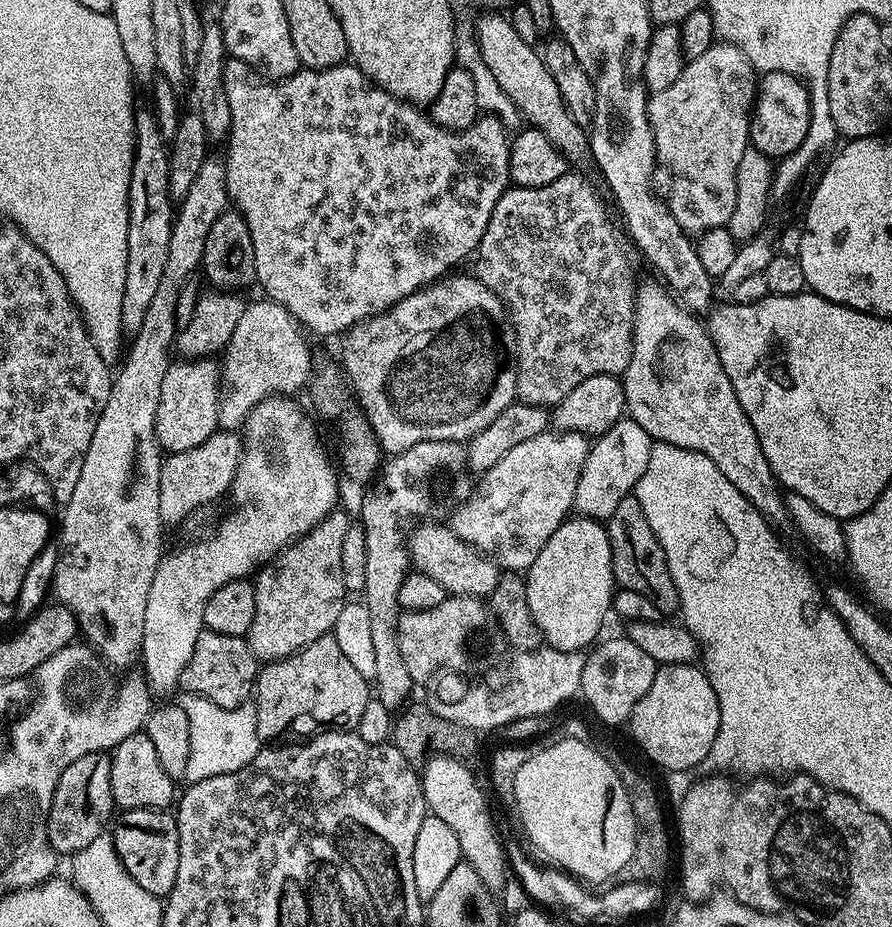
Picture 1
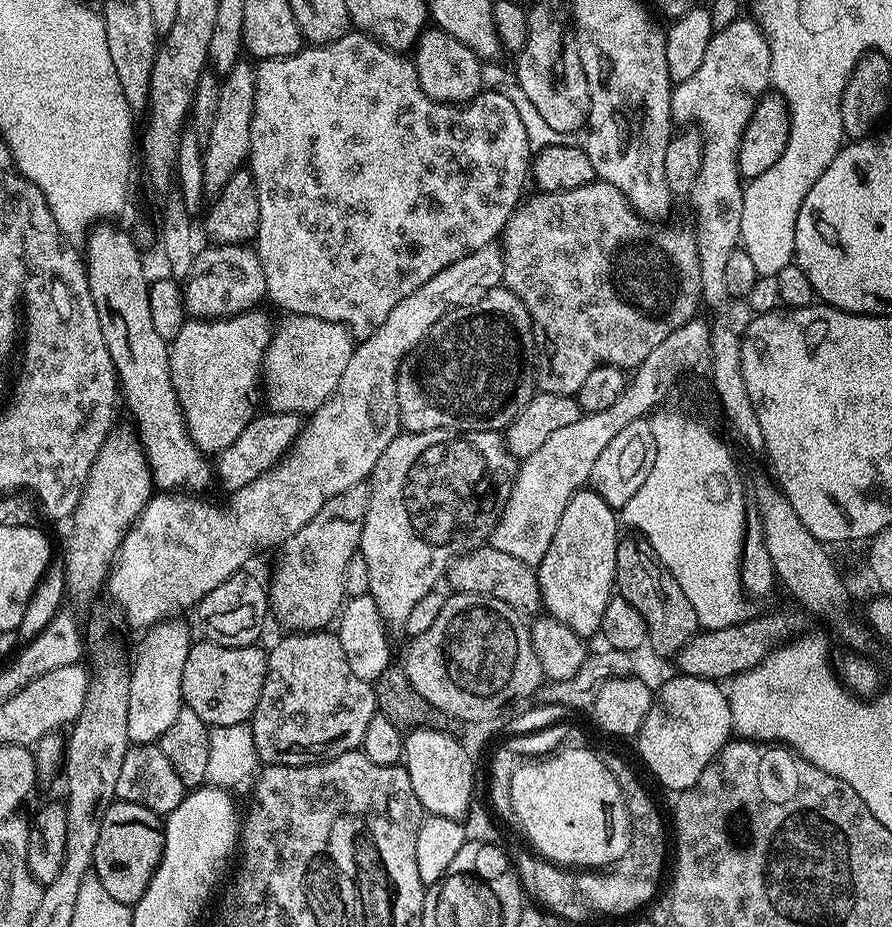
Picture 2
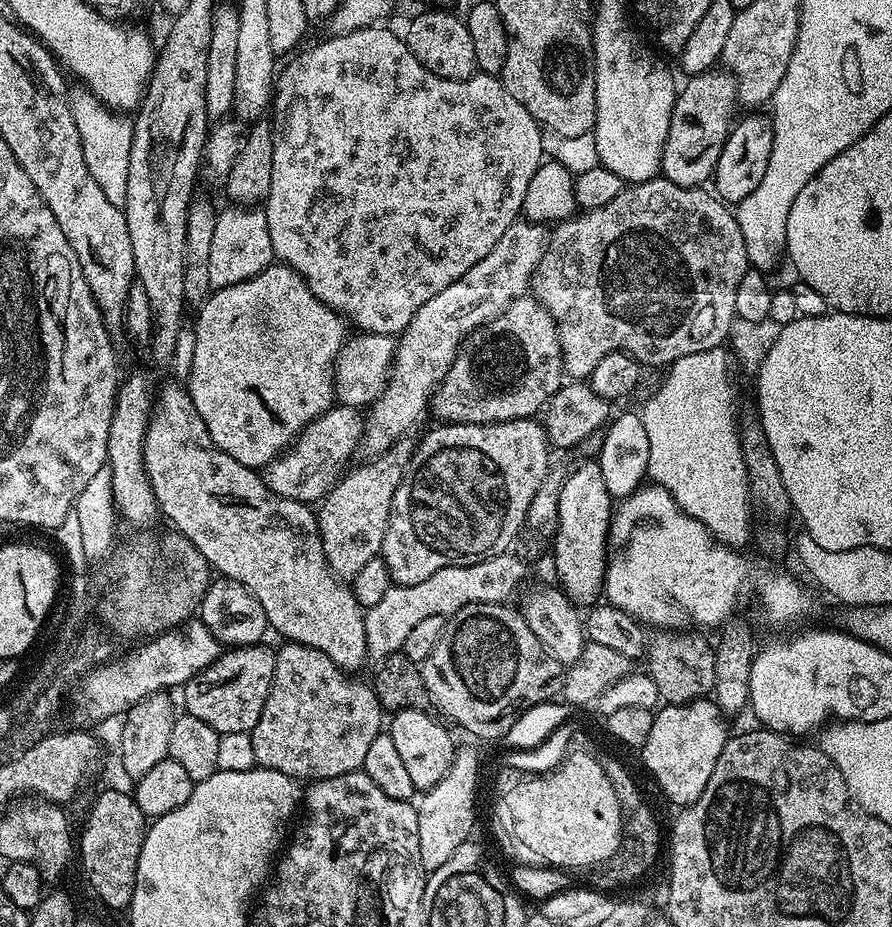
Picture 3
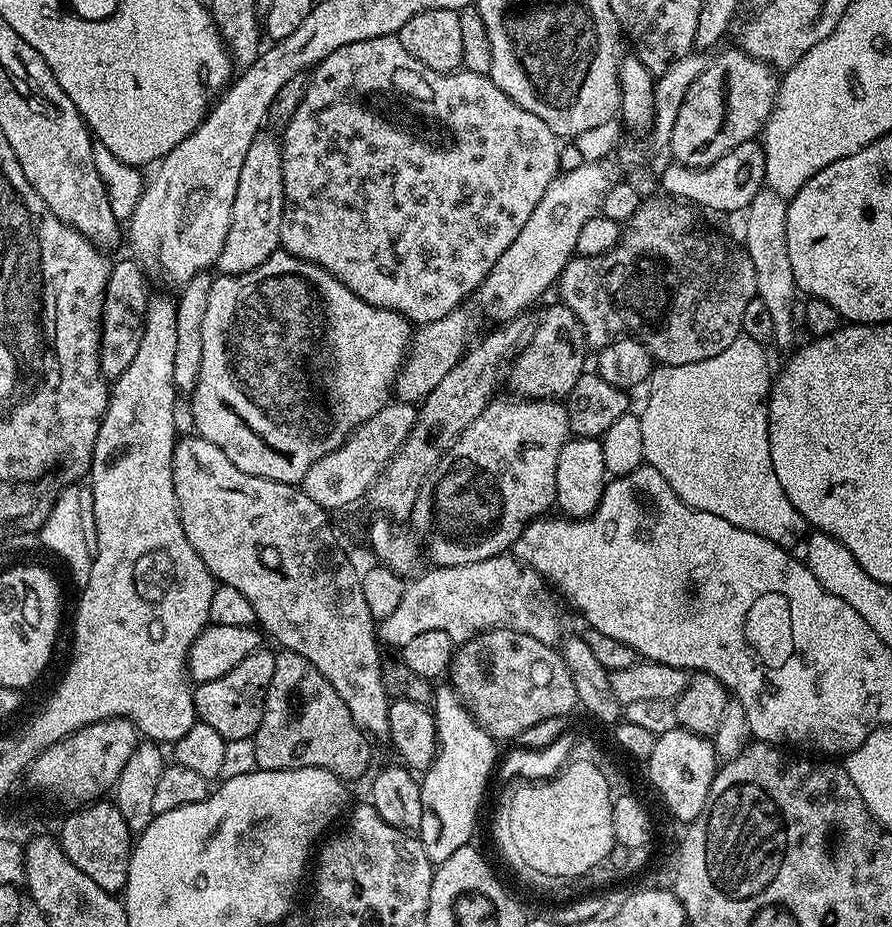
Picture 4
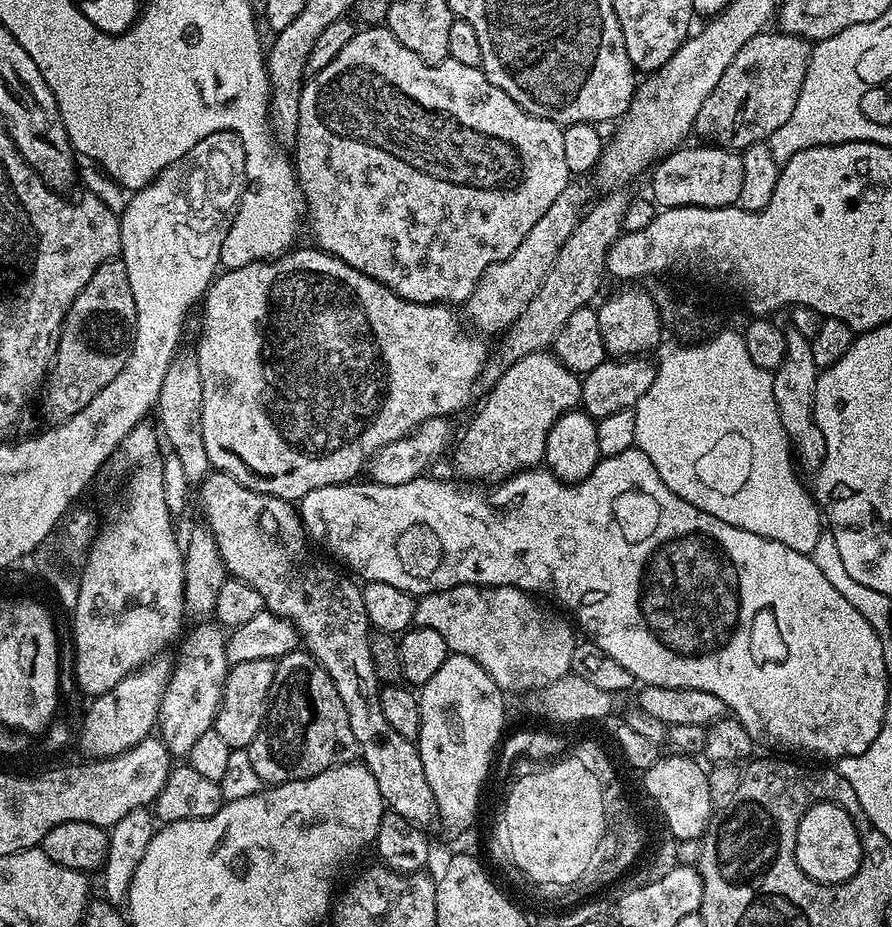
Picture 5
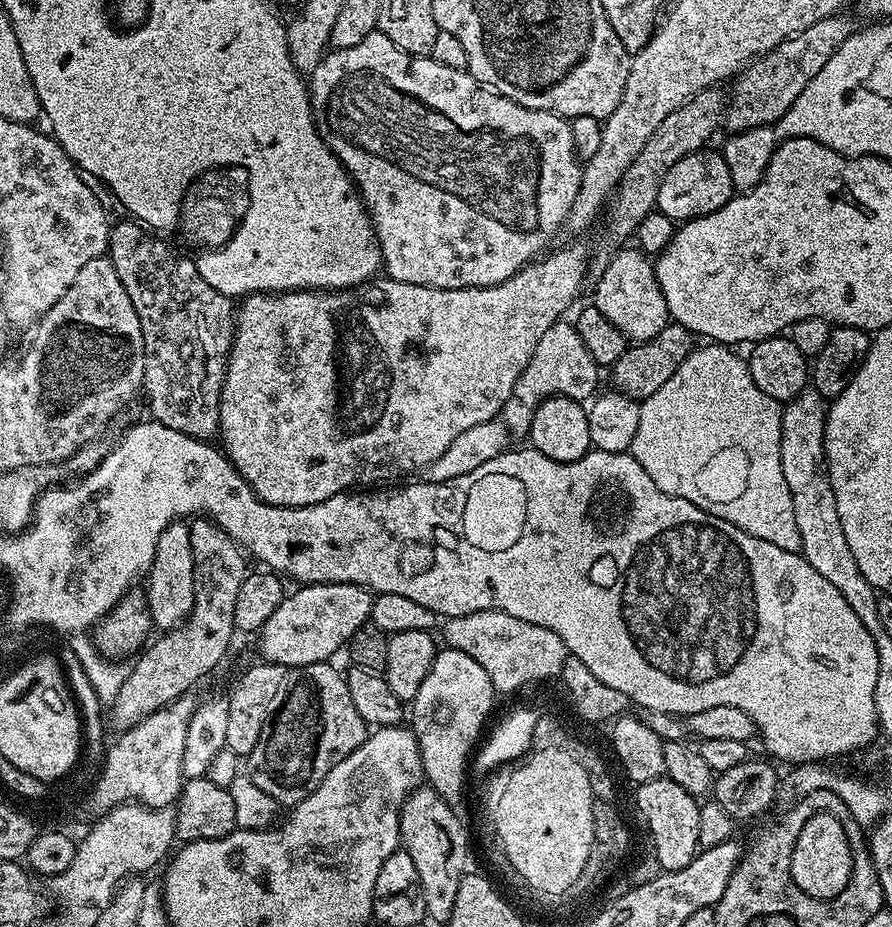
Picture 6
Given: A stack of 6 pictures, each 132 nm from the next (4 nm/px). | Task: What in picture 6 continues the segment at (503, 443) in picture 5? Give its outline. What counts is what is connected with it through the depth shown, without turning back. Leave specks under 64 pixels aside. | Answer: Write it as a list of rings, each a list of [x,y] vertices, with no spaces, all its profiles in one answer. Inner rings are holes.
[[[561,318],[557,320],[542,338],[538,338],[538,346],[534,346],[534,354],[522,370],[510,398],[506,402],[502,419],[508,427],[509,437],[527,437],[530,426],[534,422],[534,410],[543,400],[549,400],[551,396],[565,396],[571,400],[588,402],[597,395],[600,384],[601,365],[594,362],[590,350],[586,348],[586,342],[578,334],[575,323]]]

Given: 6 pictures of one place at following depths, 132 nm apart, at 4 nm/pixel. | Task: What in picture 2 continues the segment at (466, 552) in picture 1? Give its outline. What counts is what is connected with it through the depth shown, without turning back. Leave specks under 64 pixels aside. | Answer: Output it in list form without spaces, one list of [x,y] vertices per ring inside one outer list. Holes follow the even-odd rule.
[[[491,546],[478,548],[467,556],[453,560],[446,573],[446,584],[456,592],[473,592],[498,598],[498,602],[506,602],[506,606],[521,614],[536,614],[542,608],[536,568],[526,562],[518,562],[518,558],[502,554],[502,550]]]

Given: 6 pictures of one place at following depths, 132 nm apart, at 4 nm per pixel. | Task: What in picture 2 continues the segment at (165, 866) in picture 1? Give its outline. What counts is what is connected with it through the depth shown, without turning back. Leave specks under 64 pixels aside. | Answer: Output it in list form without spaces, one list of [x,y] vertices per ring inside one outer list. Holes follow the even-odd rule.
[[[116,800],[102,818],[102,830],[98,833],[98,846],[94,846],[91,871],[98,882],[102,882],[110,898],[134,906],[142,898],[163,849],[164,826],[161,817],[146,810],[146,806]]]

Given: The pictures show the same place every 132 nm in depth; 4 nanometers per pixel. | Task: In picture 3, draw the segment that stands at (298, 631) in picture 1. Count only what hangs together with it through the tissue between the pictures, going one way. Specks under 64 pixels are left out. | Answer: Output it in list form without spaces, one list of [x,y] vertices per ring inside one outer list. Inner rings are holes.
[[[412,438],[395,440],[381,456],[365,459],[365,464],[358,465],[353,472],[345,471],[328,489],[319,505],[318,519],[324,553],[329,566],[341,581],[351,581],[352,576],[358,574],[366,562],[370,562],[370,558],[380,554],[388,515],[394,502],[394,490],[398,490],[416,446],[417,441]]]

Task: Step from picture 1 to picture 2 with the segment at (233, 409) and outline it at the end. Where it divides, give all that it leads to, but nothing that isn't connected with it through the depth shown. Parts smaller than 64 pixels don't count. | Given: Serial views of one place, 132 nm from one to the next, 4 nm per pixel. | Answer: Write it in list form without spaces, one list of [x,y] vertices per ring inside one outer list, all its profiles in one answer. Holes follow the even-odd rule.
[[[313,316],[283,317],[285,320],[275,325],[272,341],[264,355],[262,365],[263,375],[272,383],[268,392],[268,408],[273,412],[295,412],[297,414],[311,414],[317,412],[330,397],[336,393],[338,382],[342,374],[346,374],[346,366],[350,363],[354,349],[354,337],[343,324],[335,324],[322,318]]]

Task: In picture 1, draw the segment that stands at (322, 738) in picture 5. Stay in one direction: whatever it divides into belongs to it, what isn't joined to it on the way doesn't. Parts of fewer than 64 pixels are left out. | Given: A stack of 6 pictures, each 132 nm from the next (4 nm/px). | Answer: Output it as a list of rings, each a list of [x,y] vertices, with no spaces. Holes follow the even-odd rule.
[[[329,634],[310,642],[285,660],[273,660],[259,669],[254,689],[256,725],[261,741],[288,742],[293,738],[311,738],[321,732],[350,732],[362,722],[362,710],[370,699],[370,682],[354,670],[354,666],[342,654],[335,636]]]

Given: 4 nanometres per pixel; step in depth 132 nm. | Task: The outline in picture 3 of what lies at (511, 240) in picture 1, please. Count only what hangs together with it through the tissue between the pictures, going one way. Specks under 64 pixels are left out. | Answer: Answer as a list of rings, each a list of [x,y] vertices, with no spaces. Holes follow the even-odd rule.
[[[663,178],[643,180],[640,184],[625,186],[618,198],[614,198],[614,202],[606,202],[606,206],[581,211],[569,219],[560,221],[551,229],[553,232],[550,232],[544,256],[532,275],[530,288],[543,308],[548,311],[550,318],[554,318],[564,371],[569,377],[591,377],[594,366],[598,366],[598,362],[602,362],[606,354],[615,352],[628,352],[641,366],[653,364],[654,367],[663,369],[672,365],[678,358],[686,358],[686,354],[698,354],[702,350],[719,348],[729,339],[731,324],[736,318],[734,294],[738,294],[738,282],[742,282],[742,278],[750,271],[750,265],[746,242],[736,221],[735,211],[719,196],[711,191],[704,191],[708,190],[703,187],[678,186]]]

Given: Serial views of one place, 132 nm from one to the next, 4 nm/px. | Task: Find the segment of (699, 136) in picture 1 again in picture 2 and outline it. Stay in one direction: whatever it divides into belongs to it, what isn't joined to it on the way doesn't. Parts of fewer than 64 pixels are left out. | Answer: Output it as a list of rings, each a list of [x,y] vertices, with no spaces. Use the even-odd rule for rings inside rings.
[[[752,18],[735,20],[730,26],[713,31],[710,46],[706,46],[706,58],[702,66],[686,82],[675,85],[670,98],[672,119],[680,126],[695,126],[702,133],[704,142],[704,166],[698,170],[698,178],[690,193],[692,208],[696,211],[696,245],[702,270],[702,300],[714,310],[722,310],[730,302],[726,290],[726,262],[730,254],[741,243],[739,223],[742,222],[742,204],[744,188],[738,170],[738,150],[742,134],[754,114],[754,106],[770,88],[770,46],[760,25]]]

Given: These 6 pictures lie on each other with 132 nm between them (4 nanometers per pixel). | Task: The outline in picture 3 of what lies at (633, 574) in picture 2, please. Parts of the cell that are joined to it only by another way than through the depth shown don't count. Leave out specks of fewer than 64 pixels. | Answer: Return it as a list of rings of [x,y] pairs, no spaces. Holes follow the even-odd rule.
[[[660,630],[646,644],[646,671],[654,678],[658,694],[664,704],[690,704],[713,695],[715,690],[714,660],[715,647],[704,634],[679,636],[676,630]]]

